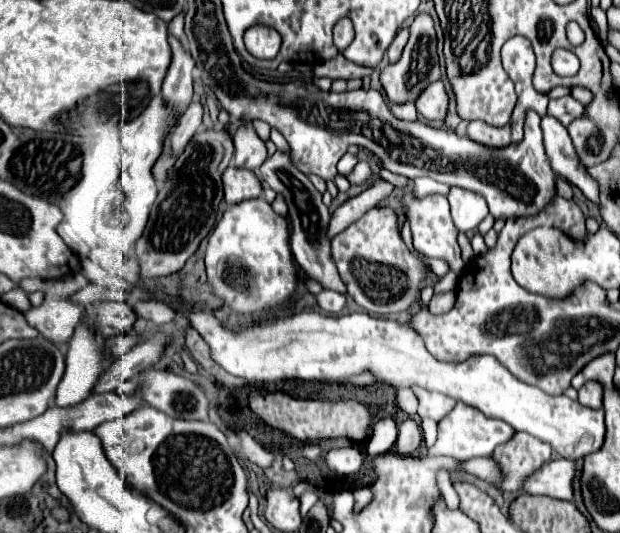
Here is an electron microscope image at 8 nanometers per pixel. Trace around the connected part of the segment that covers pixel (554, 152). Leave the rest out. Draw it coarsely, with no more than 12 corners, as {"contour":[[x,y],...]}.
{"contour":[[542,117],[544,147],[554,173],[600,205],[600,185],[578,163],[568,129]]}

